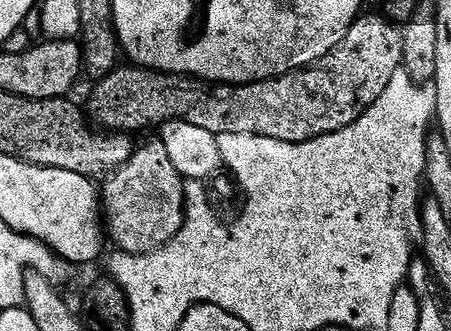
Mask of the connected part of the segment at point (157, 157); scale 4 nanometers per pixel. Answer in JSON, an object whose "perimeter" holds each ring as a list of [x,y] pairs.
{"perimeter":[[[153,138],[142,148],[140,145],[128,162],[104,184],[103,220],[107,225],[108,239],[110,236],[120,251],[129,252],[132,256],[146,256],[171,242],[185,225],[186,181],[179,170],[171,166],[171,158],[167,158],[165,143],[161,139]]]}

